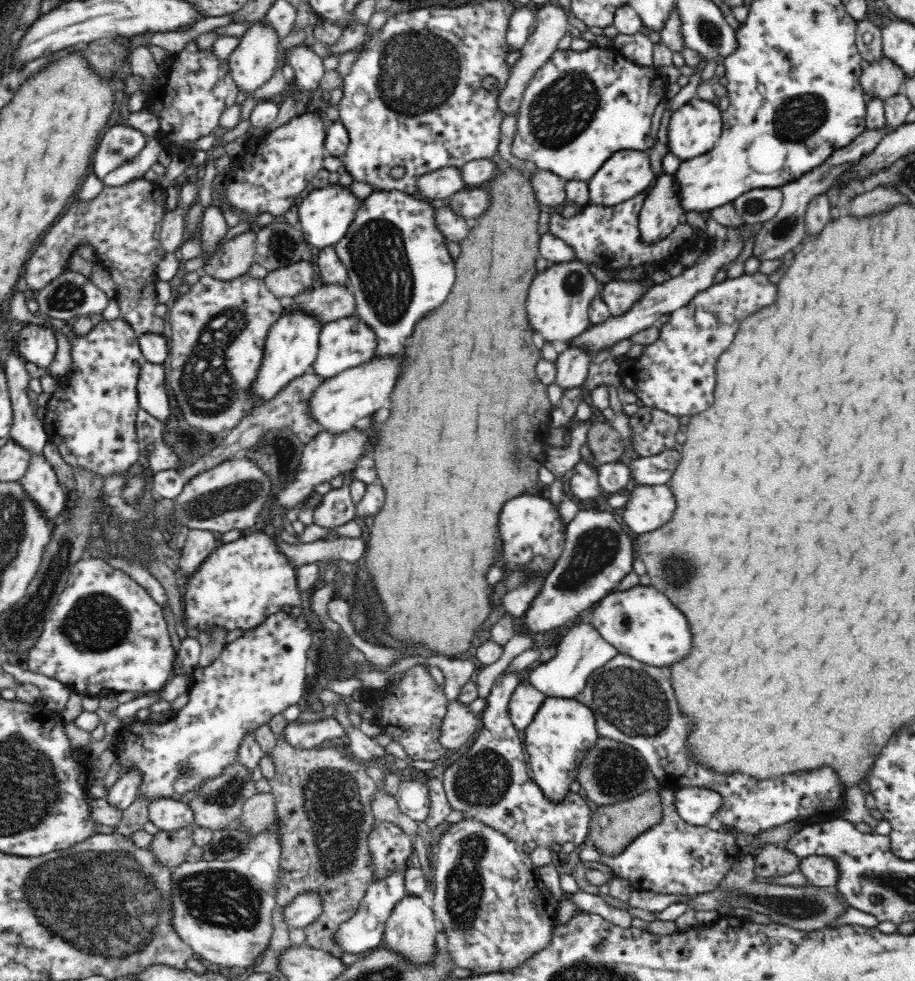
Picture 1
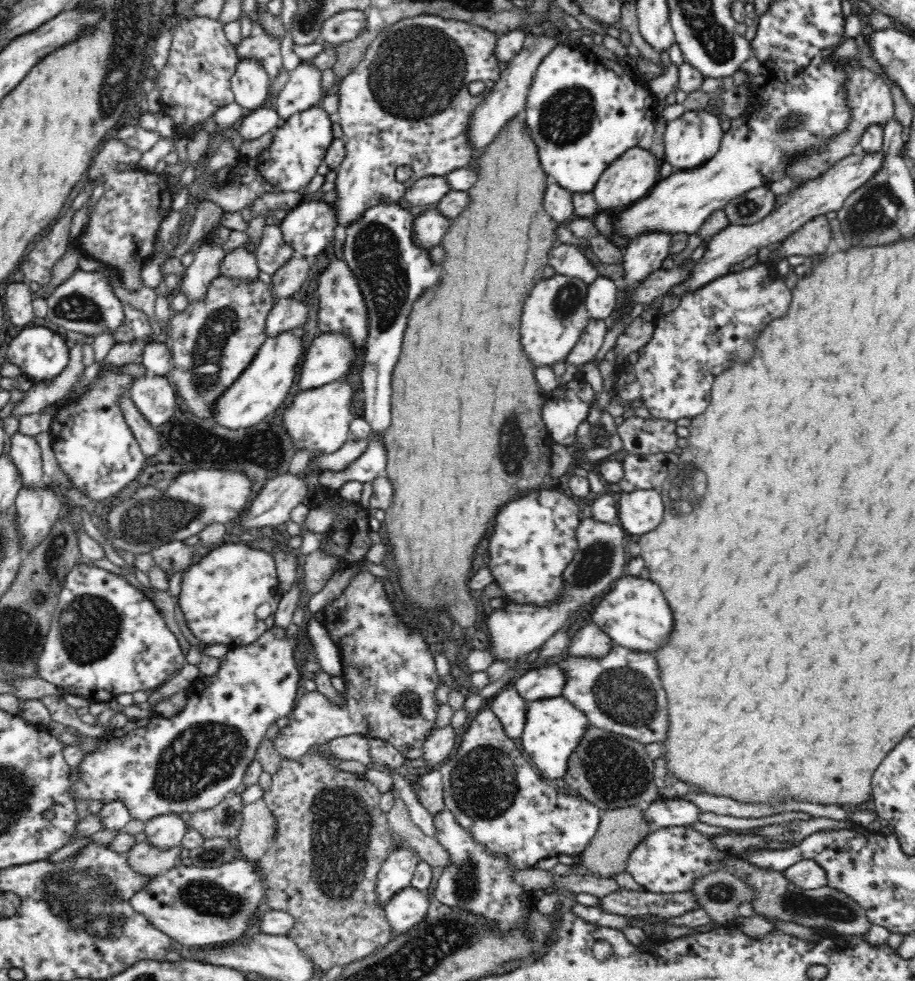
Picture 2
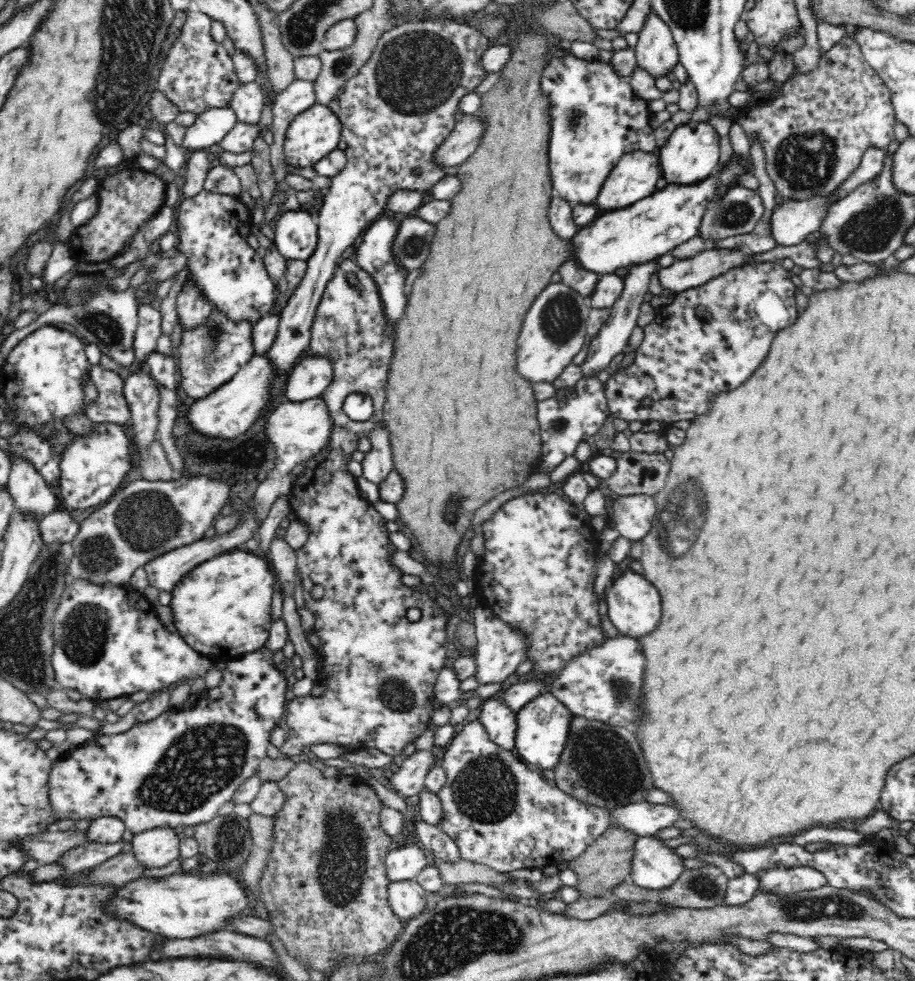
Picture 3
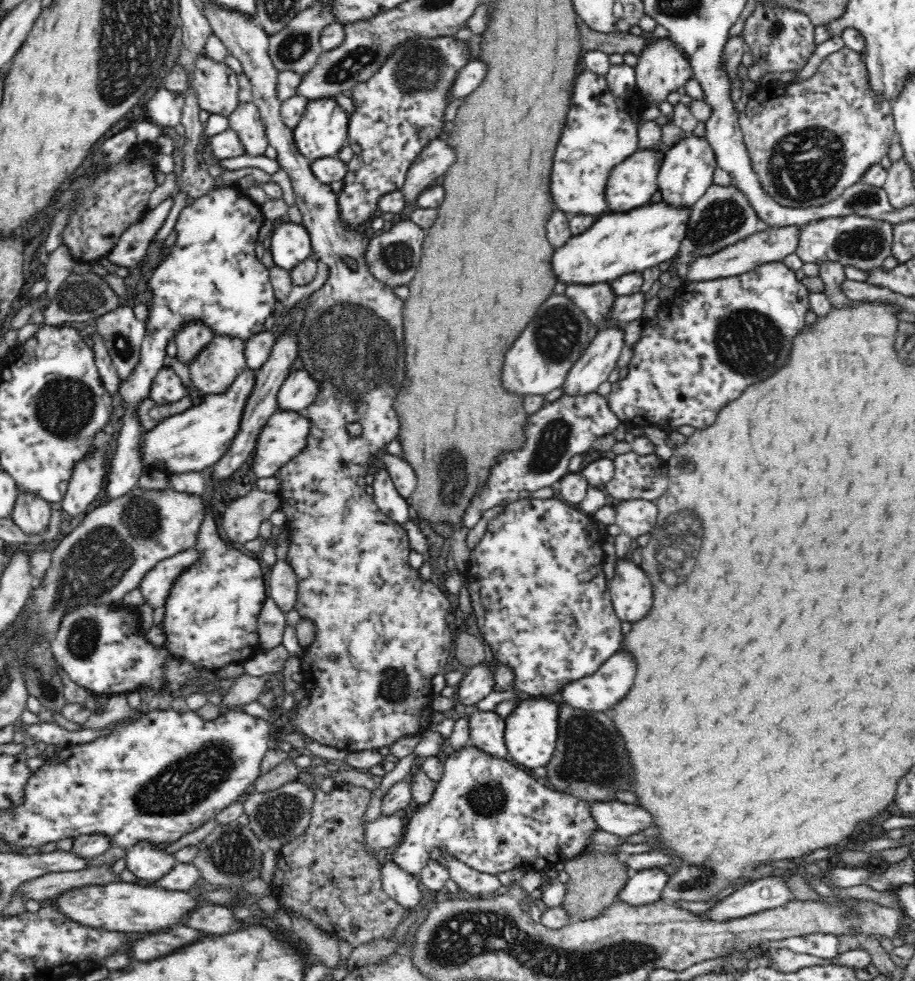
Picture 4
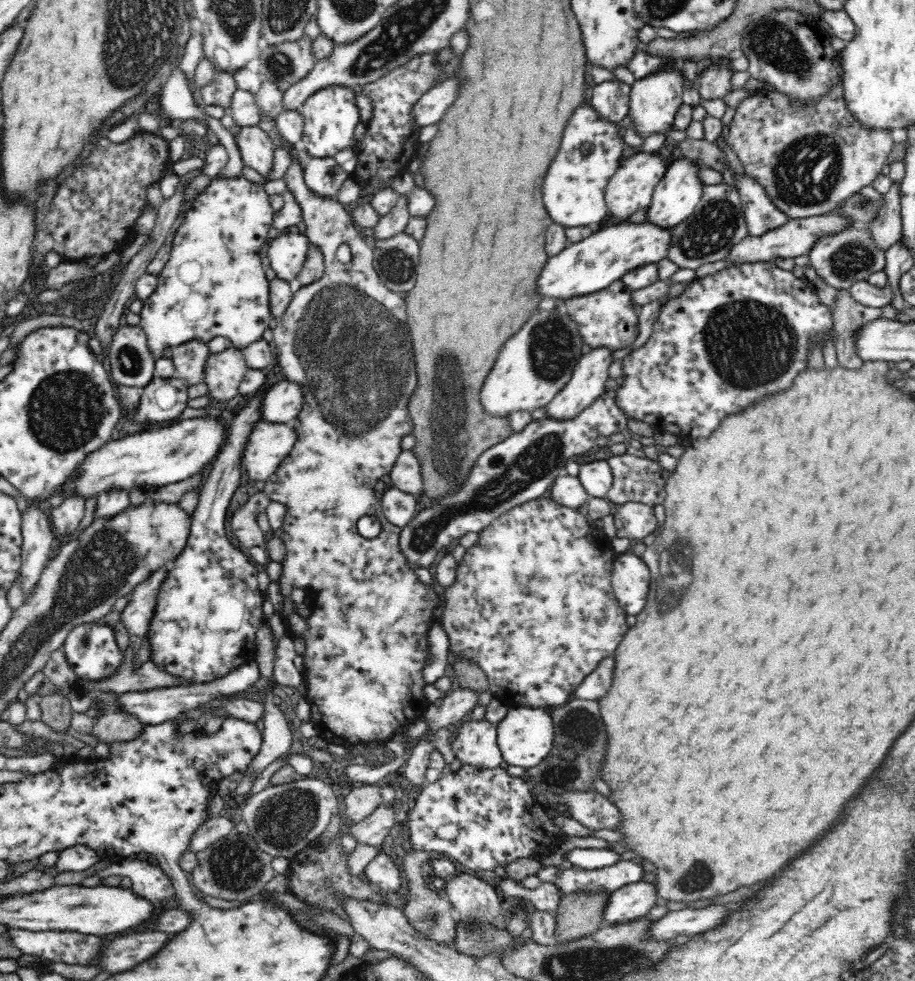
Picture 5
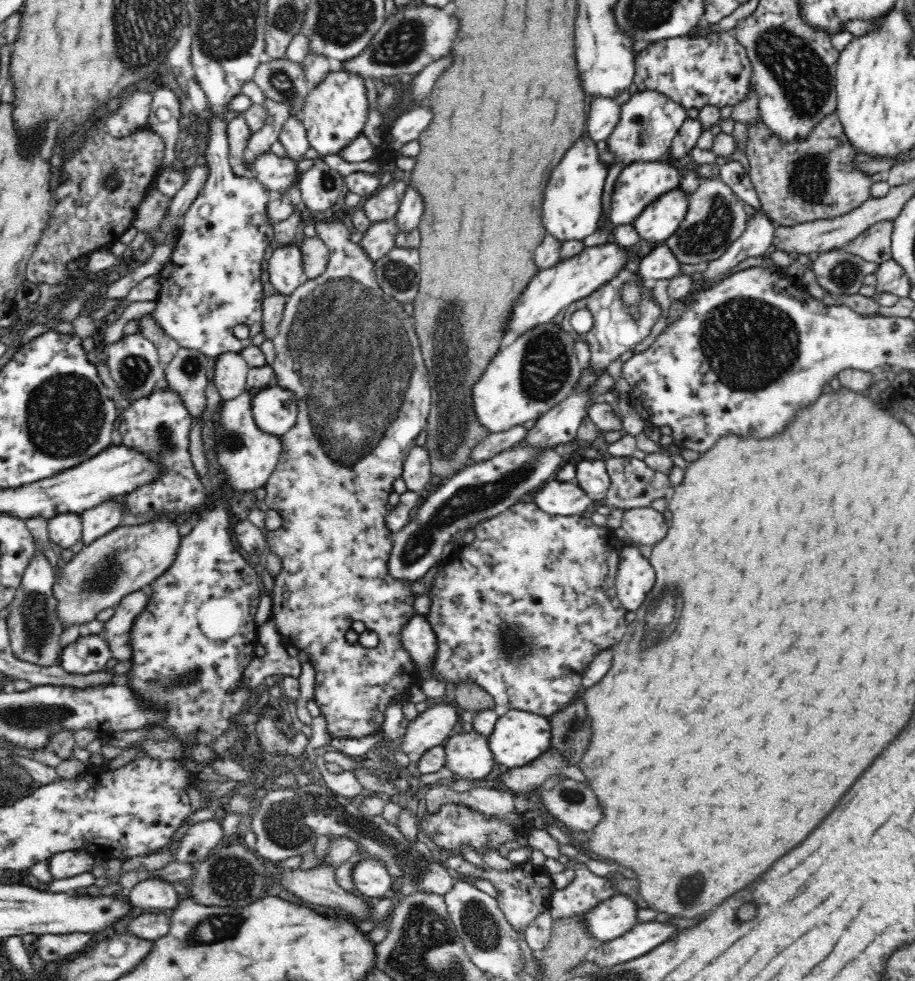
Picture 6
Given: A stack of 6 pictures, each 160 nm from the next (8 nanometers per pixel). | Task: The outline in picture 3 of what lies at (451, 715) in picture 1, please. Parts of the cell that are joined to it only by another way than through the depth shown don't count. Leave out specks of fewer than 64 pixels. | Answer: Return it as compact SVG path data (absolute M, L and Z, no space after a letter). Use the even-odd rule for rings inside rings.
M416 751L402 762L401 766L394 767L387 774L392 789L400 797L417 796L422 786L425 786L426 772L434 766L436 758L430 751Z

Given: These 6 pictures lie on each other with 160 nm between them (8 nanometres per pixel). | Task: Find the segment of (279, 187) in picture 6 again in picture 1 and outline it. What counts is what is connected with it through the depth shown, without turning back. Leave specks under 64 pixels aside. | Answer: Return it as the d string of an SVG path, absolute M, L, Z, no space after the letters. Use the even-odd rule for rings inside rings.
M255 22L230 54L230 76L237 88L252 95L271 79L276 68L278 37L272 27Z

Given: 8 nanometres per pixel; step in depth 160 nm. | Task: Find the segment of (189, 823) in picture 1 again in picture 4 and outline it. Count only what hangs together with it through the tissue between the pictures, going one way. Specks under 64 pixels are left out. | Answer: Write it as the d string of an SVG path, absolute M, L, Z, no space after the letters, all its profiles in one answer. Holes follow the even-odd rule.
M138 843L127 850L125 856L125 868L132 872L138 882L157 886L157 882L168 874L177 862L174 860L174 855L167 854L164 848L152 843Z

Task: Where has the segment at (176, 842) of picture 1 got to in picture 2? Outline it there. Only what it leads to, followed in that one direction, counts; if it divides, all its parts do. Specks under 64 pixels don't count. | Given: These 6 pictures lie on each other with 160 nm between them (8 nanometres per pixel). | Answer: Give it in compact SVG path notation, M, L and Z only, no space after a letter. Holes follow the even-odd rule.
M136 843L124 853L132 871L154 877L178 864L181 845L171 849L159 849L148 843Z

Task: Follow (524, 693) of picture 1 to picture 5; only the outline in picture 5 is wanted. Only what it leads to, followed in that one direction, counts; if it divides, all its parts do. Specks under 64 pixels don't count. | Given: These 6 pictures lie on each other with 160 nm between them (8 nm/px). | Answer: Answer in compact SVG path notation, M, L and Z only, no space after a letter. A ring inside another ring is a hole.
M466 719L450 745L455 758L462 765L479 769L502 766L502 753L496 740L496 725L486 719Z

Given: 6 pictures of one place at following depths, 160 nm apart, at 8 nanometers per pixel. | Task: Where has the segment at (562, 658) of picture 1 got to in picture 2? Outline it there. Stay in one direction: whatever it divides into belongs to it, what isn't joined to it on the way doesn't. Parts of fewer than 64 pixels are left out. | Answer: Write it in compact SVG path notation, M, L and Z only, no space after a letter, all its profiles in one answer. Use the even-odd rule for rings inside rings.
M593 620L582 626L569 642L571 656L604 656L615 642ZM558 665L544 668L532 667L527 674L518 678L512 688L527 703L543 698L554 698L562 694L562 686L566 682L566 676Z

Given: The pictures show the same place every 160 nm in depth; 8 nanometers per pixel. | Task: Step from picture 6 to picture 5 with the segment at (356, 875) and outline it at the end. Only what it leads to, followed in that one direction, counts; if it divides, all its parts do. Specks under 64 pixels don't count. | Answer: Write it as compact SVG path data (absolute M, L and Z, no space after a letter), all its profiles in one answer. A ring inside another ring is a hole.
M381 852L365 866L362 877L382 894L395 892L402 884L400 870L392 862L390 855Z

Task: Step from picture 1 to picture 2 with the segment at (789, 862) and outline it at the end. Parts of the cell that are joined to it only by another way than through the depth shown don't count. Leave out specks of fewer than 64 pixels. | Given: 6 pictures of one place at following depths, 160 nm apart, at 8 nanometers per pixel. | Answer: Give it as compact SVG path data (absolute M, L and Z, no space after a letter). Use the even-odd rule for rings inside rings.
M738 855L720 860L718 870L728 871L754 891L754 900L750 902L754 912L752 915L764 917L768 919L768 922L774 924L777 921L794 922L806 928L815 928L820 931L825 928L824 931L829 931L831 934L846 936L865 935L872 926L868 920L867 910L836 888L808 892L790 883L781 872L760 869L738 858Z

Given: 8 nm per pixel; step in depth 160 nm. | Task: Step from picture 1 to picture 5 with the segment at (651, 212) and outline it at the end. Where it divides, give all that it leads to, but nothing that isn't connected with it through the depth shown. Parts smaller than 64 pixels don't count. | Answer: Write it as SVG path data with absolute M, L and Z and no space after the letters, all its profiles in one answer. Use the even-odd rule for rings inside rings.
M588 349L574 367L572 376L566 386L545 406L545 416L548 420L558 422L570 421L588 408L598 397L606 392L608 370L612 364L612 352L608 349Z

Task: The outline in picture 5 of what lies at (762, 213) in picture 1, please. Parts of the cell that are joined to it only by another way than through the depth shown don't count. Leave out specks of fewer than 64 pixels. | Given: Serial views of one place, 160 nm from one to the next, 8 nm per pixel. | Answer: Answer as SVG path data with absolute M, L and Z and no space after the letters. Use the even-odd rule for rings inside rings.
M724 183L703 186L702 199L693 214L670 229L666 256L679 268L696 270L706 262L727 259L732 247L744 240L746 235L748 231L739 193Z

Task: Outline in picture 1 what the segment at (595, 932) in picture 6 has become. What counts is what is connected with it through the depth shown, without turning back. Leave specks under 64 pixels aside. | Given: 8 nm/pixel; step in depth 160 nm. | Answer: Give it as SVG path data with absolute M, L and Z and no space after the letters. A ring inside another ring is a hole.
M658 789L657 792L663 811L658 824L637 836L618 856L600 855L596 847L584 844L578 853L579 860L596 860L610 866L620 879L627 880L632 889L640 891L686 896L714 891L733 864L744 858L742 850L736 845L736 837L706 826L686 823L677 814L673 793L664 789Z

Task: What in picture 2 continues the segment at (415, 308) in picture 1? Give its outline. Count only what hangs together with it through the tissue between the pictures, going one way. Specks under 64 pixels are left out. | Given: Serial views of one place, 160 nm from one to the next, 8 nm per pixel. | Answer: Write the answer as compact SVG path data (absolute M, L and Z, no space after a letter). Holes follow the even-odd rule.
M404 204L378 205L365 212L357 221L346 229L346 241L343 248L344 262L356 275L369 312L370 336L366 343L366 356L361 372L364 418L371 426L366 438L366 450L341 472L322 471L319 473L319 484L337 490L348 480L372 482L381 474L385 474L389 454L383 438L391 423L392 374L394 364L400 356L402 338L408 320L408 312L418 294L428 286L432 286L442 268L430 264L428 252L422 251L412 243L413 216L408 213Z

